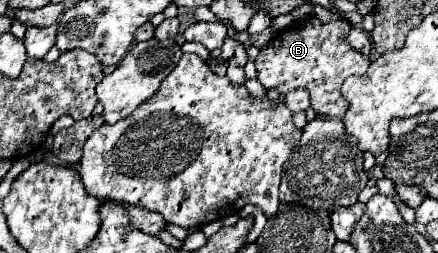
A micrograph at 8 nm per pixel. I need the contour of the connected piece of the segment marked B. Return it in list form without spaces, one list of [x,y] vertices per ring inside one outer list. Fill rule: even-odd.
[[[317,16],[297,20],[285,34],[277,34],[267,46],[261,48],[255,66],[259,82],[269,90],[277,88],[287,94],[295,88],[307,88],[311,92],[311,106],[319,118],[343,118],[349,104],[341,94],[341,86],[349,76],[365,74],[371,58],[345,42],[345,34],[351,24],[343,18],[321,22]]]

